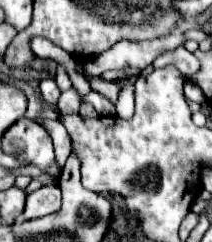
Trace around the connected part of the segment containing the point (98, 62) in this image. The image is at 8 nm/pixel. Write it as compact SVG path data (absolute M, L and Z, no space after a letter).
M171 33L153 41L121 41L103 51L101 55L91 55L85 61L85 71L89 77L99 77L103 71L113 69L145 69L149 67L155 57L159 57L165 51L171 51L183 43L181 33Z

